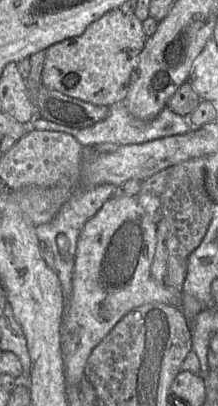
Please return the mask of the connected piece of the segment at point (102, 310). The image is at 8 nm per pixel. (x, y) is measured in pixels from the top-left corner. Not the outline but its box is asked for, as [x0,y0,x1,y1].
[59,196,184,388]

